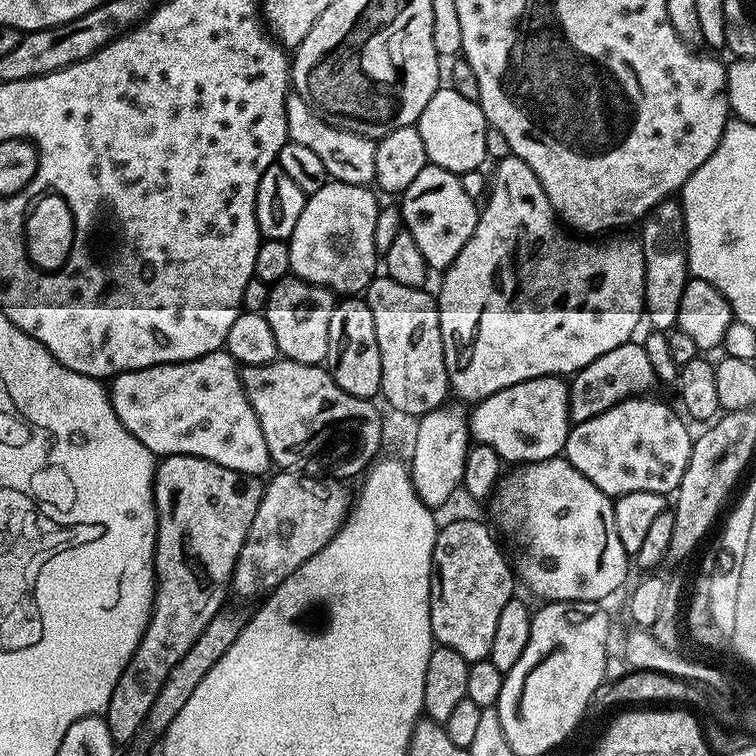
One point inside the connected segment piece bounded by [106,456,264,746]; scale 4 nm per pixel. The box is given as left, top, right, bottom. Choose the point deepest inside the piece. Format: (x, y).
(203, 512)

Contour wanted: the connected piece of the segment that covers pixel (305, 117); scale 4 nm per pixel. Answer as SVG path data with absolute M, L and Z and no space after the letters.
M292 94L288 98L288 138L291 143L306 146L313 154L322 158L332 180L341 180L343 184L371 185L375 181L374 154L376 140L345 128L335 128L327 124L301 96Z

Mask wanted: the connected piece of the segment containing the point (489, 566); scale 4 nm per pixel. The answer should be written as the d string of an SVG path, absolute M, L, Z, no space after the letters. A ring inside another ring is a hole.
M452 520L436 534L432 551L430 586L430 626L432 639L439 647L454 650L467 660L487 660L498 617L506 602L514 599L518 580L513 565L504 557L498 541L480 520Z

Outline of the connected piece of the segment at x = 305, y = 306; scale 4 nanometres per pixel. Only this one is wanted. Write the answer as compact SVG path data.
M291 274L271 285L263 313L266 322L270 322L270 330L274 330L277 353L285 360L323 365L330 346L330 318L337 303L337 297L329 288L319 288Z

